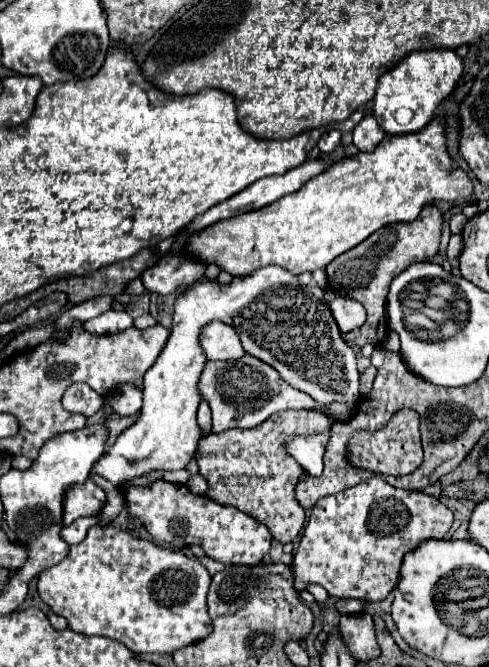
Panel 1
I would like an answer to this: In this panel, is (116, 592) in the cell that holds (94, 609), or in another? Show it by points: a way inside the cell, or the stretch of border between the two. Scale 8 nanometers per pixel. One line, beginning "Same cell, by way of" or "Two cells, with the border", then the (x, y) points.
Same cell, by way of (99, 592)

